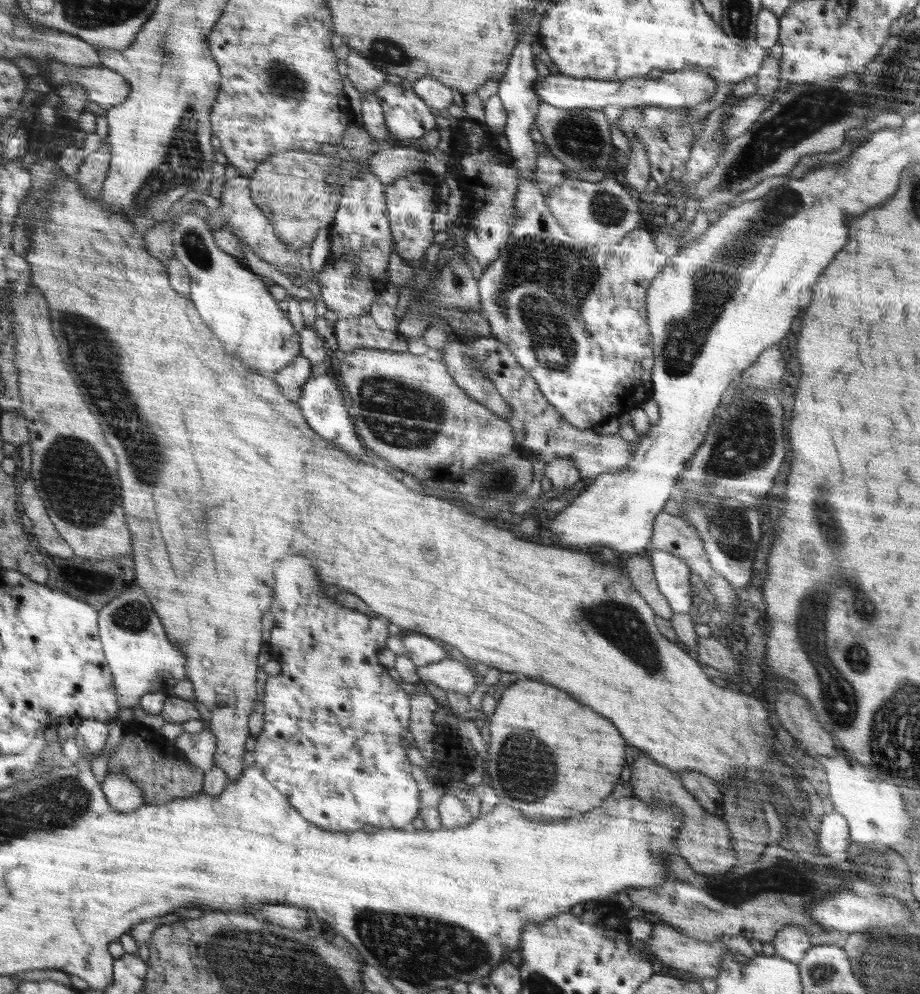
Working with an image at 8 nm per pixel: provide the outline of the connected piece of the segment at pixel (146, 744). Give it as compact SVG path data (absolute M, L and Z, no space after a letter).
M123 722L126 733L115 747L106 766L107 773L123 772L140 790L145 804L164 804L177 798L196 796L203 790L206 772L180 754L170 740L158 736L157 731L142 730L142 722Z

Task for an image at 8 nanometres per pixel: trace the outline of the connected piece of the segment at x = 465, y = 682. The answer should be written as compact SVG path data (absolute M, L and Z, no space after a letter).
M451 658L417 667L416 674L420 682L432 682L446 692L460 692L465 695L472 694L480 681L475 670L468 670L460 661Z

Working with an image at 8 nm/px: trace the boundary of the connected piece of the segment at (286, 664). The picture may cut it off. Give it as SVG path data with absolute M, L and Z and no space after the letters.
M292 556L288 558L288 562L284 562L284 566L280 566L280 578L276 578L275 597L271 610L269 611L275 619L274 628L271 630L269 646L267 648L267 657L279 662L281 671L277 675L271 675L267 678L264 699L264 725L263 731L256 739L254 748L254 762L263 774L267 777L267 781L280 794L287 795L290 803L299 811L308 822L315 823L320 828L330 828L335 832L356 832L366 824L372 826L390 827L390 828L406 828L406 824L410 820L416 818L418 814L418 786L412 780L410 774L410 762L406 758L406 750L402 744L404 734L408 732L408 726L411 726L410 700L408 694L388 676L386 668L378 664L378 652L386 648L386 640L388 640L388 628L382 624L382 621L376 618L370 618L366 614L346 609L338 605L337 600L327 598L324 594L324 586L319 584L318 575L315 574L311 562L305 556Z

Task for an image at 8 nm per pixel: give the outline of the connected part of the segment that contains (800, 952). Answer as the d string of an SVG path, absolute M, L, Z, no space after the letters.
M787 926L779 930L771 943L774 945L776 955L799 964L811 949L809 936L807 930L802 927Z

